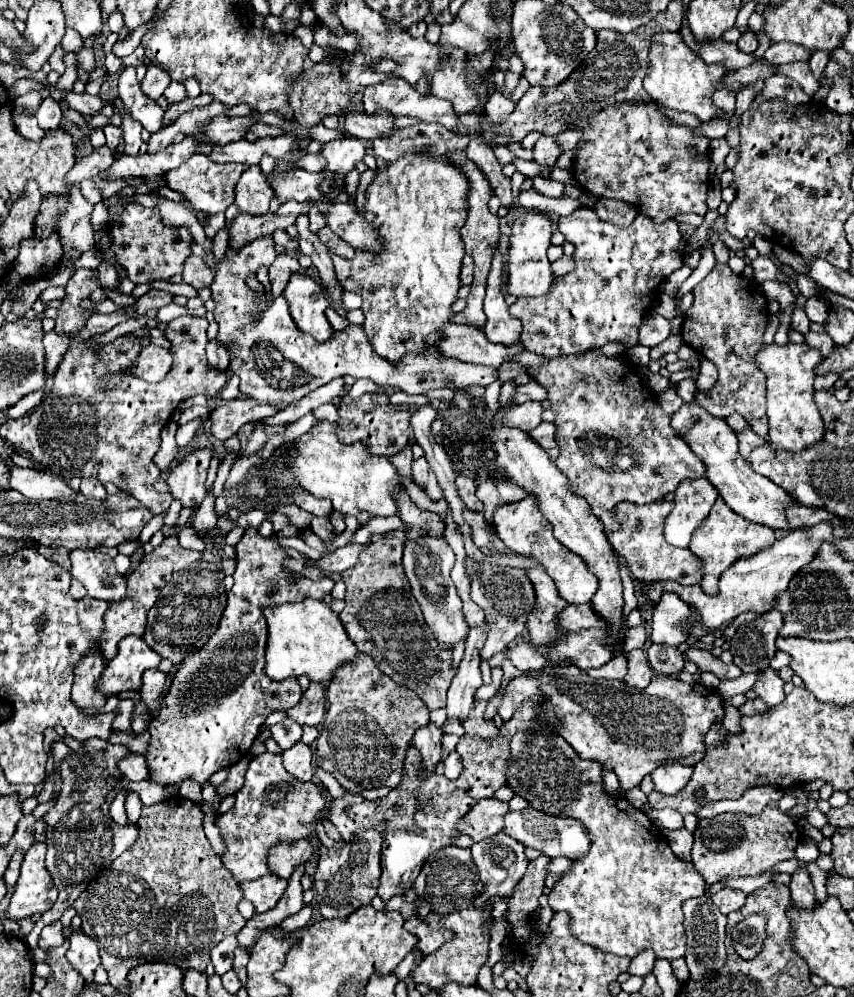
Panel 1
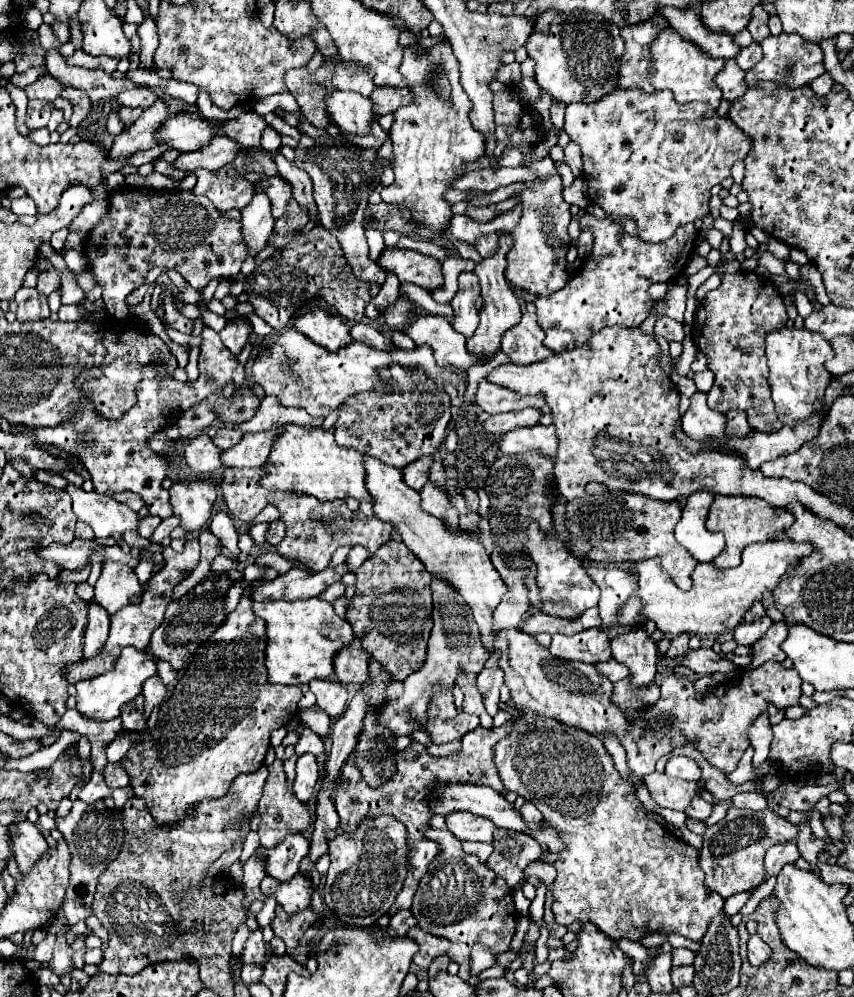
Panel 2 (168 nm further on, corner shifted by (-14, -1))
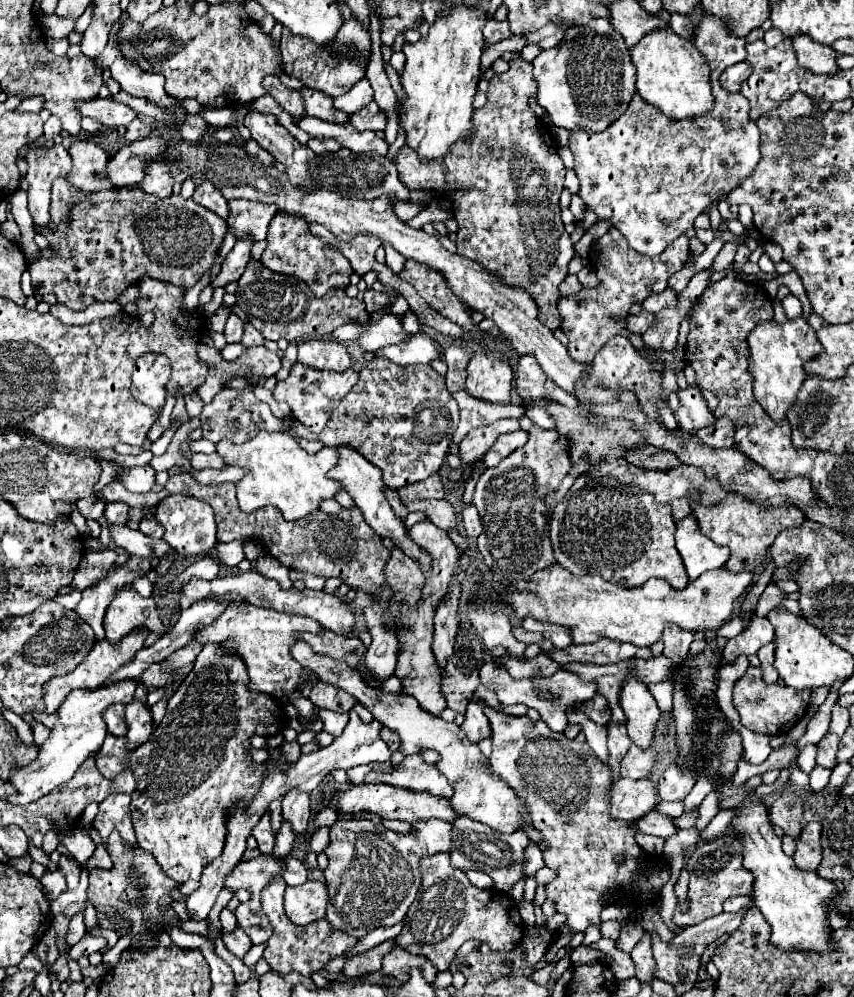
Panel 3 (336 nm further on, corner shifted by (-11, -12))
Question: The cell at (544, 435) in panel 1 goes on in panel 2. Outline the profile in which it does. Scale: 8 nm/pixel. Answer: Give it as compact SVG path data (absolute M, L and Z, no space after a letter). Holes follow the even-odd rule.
M522 427L516 431L508 431L508 435L502 435L500 439L500 451L510 453L524 453L524 451L540 451L542 455L556 457L558 439L556 439L556 427Z

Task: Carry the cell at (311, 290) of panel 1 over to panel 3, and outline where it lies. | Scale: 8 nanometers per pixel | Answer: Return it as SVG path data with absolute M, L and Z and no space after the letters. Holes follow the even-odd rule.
M311 338L299 344L299 362L319 370L345 370L351 366L351 358L345 346L319 338Z

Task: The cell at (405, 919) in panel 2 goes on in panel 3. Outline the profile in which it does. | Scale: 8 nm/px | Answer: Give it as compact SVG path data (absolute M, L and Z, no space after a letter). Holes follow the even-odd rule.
M387 940L363 954L355 954L351 956L345 966L343 966L343 972L349 976L349 978L357 978L357 976L363 976L367 972L375 972L381 968L381 962L383 962L383 956L389 954L397 944L393 940Z

